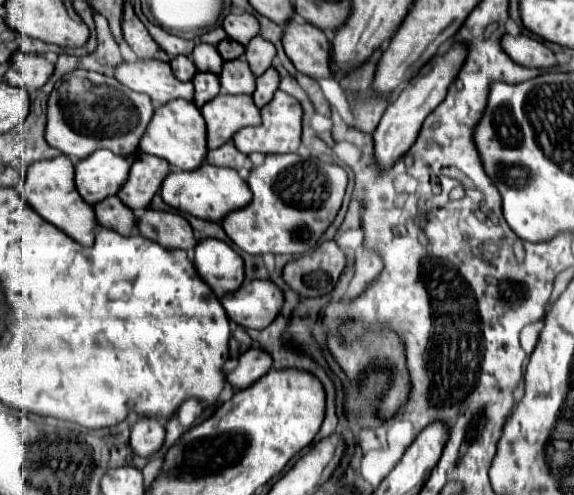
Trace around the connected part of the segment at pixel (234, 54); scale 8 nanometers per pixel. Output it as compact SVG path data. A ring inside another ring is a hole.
M223 39L219 45L217 45L217 51L219 55L225 59L225 61L231 61L231 59L237 59L243 55L245 47L241 43L235 43L233 39Z

